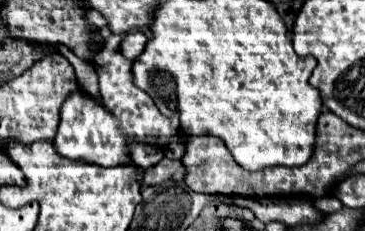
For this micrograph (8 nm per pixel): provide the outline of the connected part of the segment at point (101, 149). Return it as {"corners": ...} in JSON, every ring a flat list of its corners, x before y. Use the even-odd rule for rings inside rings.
{"corners":[[111,35,109,39,105,39,105,47,97,51,93,59,93,67,99,77,103,105,99,105,97,99,93,99,87,93,73,93,61,107,61,123,53,143,59,155,67,159,83,159,103,167,115,167,131,159,125,141,127,137,135,137,155,147,167,147,167,141,179,133,179,121,161,115,157,105,149,97,149,93,145,93,133,83,133,75,131,75,133,61,125,59,115,49,119,47,119,43,121,37]]}

